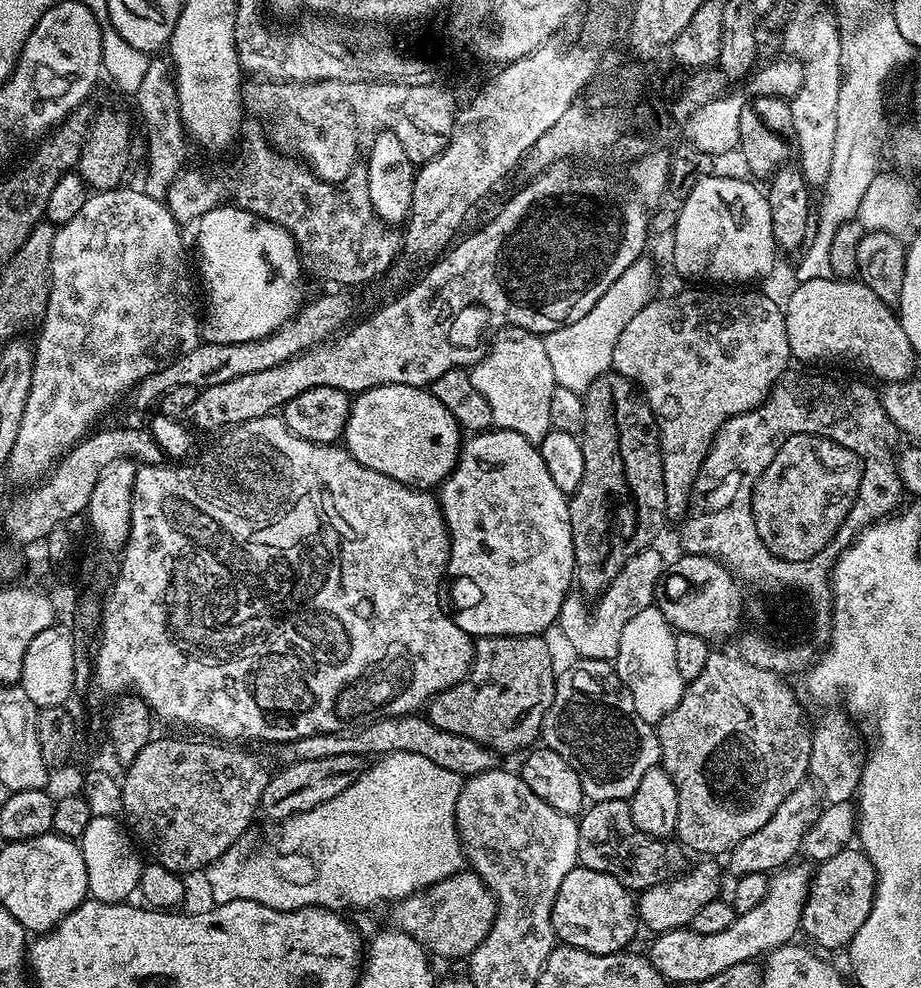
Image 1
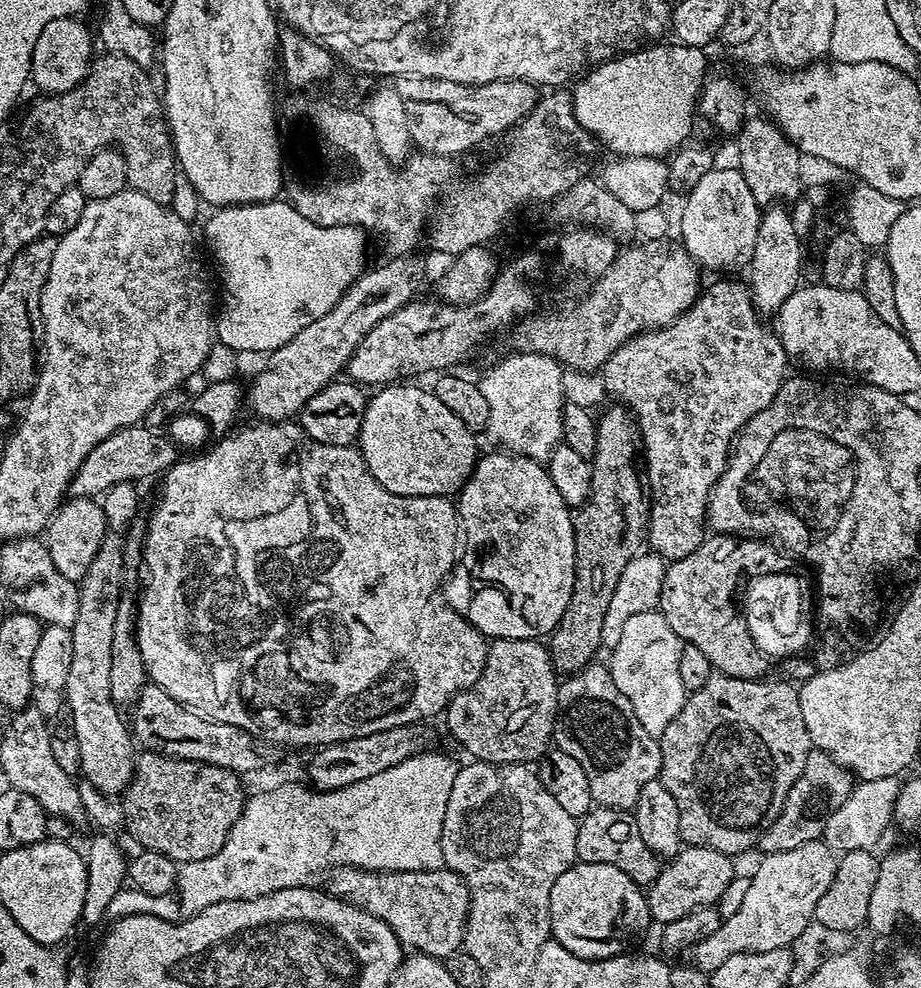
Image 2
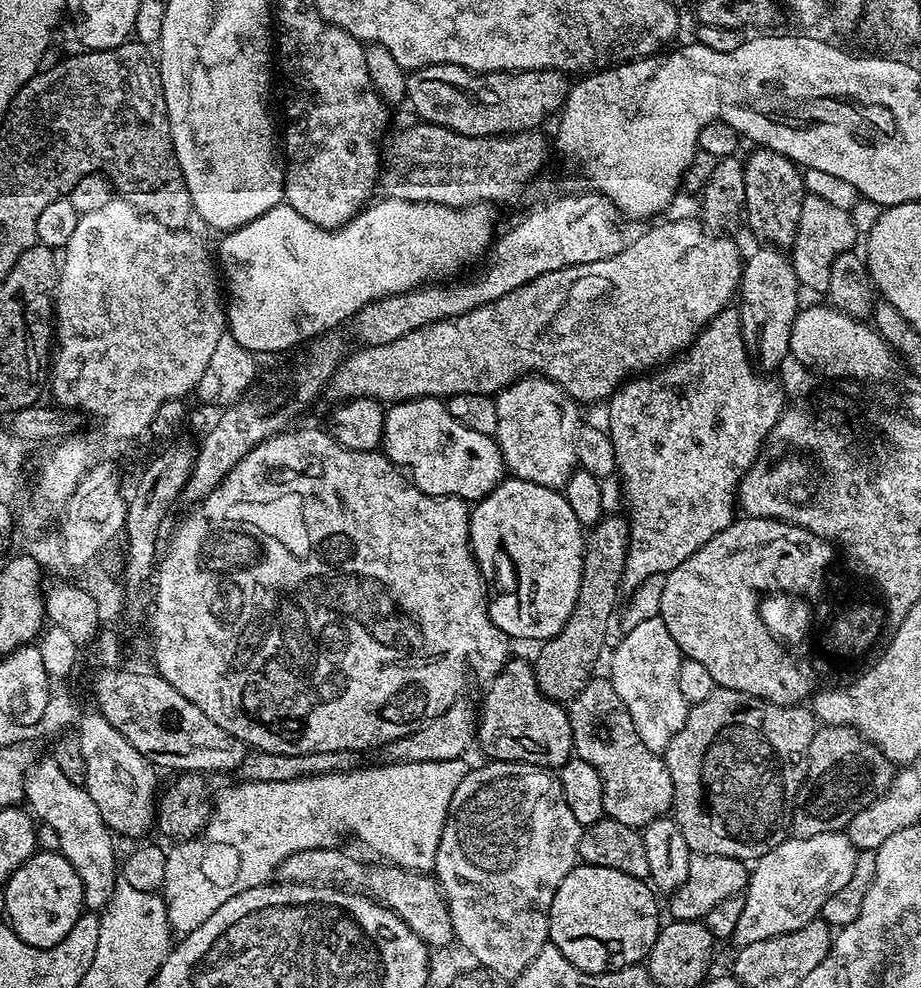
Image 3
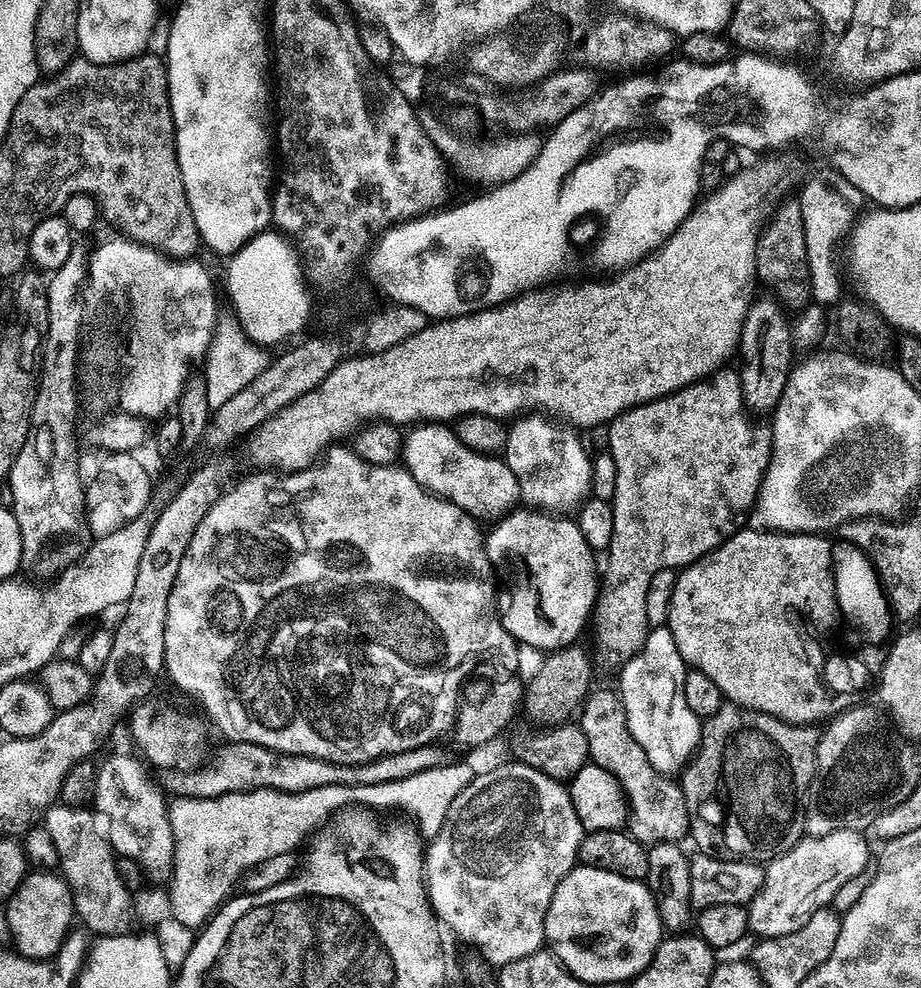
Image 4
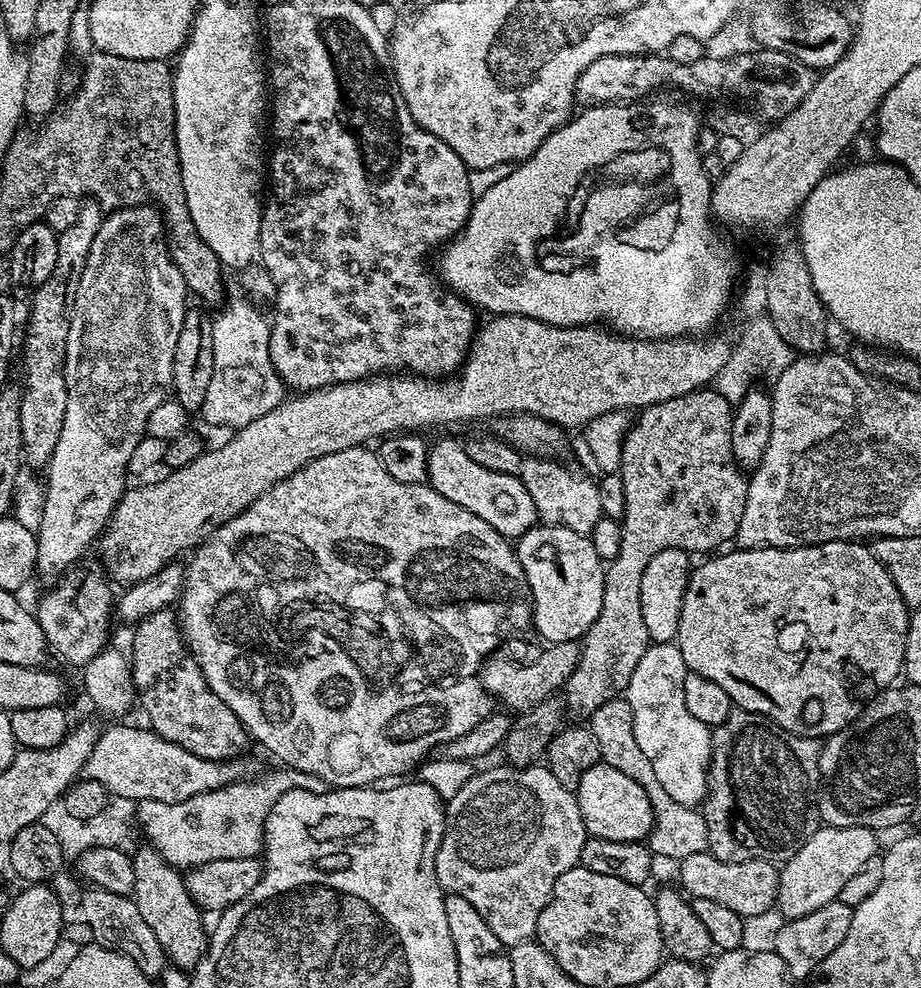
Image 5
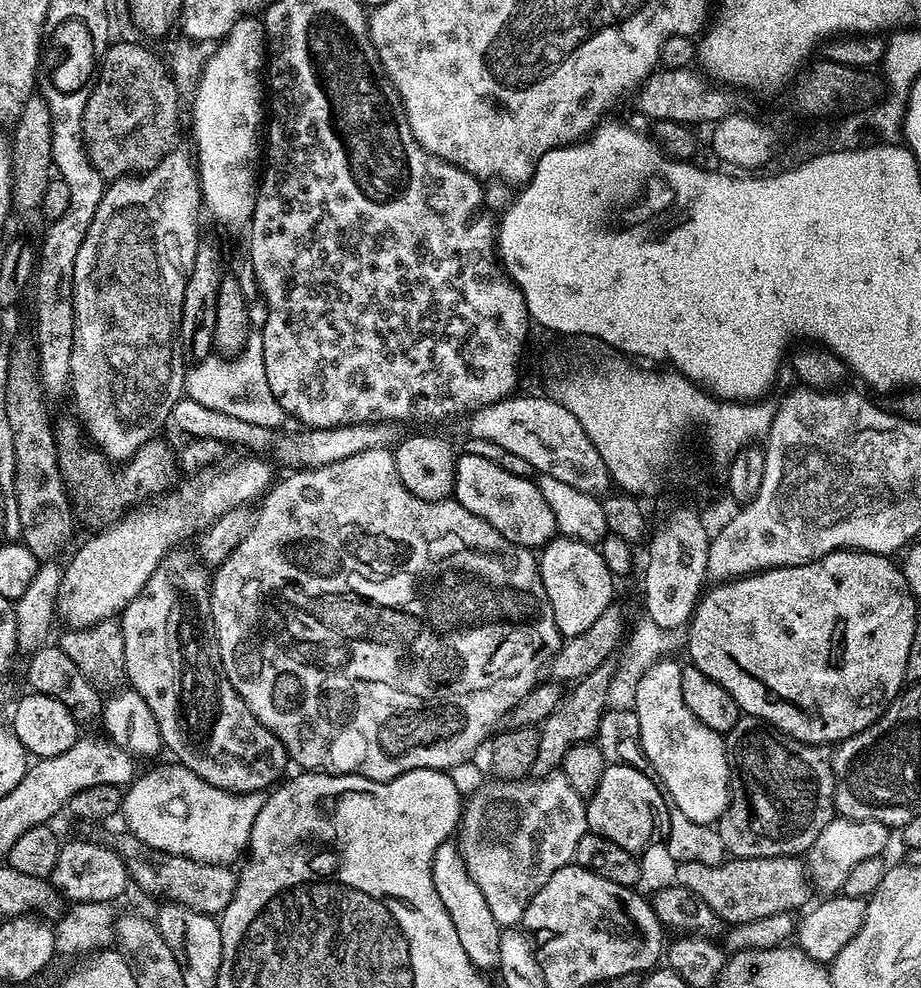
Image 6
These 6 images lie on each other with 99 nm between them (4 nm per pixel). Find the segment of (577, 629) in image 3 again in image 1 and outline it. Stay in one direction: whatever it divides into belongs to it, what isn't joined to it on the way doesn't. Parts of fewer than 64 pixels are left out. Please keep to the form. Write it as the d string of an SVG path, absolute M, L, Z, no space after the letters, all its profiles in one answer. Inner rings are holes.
M611 370L590 382L584 397L584 426L578 435L586 470L575 495L582 498L596 488L600 508L584 508L580 498L568 501L574 538L575 587L585 597L598 598L642 549L649 547L666 517L662 482L660 432L643 395L631 380Z

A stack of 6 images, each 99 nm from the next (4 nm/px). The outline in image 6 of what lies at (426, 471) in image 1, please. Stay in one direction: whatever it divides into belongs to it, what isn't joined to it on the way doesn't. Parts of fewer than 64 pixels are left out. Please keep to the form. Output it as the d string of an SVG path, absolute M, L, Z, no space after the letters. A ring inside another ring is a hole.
M467 451L455 459L454 499L466 506L470 514L478 514L478 518L490 522L502 538L523 548L539 550L557 535L554 513L546 506L546 498L542 498L542 490L535 479L510 474L510 470L502 470L502 466L494 466L494 462Z

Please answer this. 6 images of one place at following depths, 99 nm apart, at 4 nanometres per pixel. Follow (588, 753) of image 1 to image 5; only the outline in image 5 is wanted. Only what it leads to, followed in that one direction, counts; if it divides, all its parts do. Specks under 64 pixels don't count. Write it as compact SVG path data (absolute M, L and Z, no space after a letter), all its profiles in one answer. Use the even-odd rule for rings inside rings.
M617 698L598 706L590 717L590 727L594 738L598 738L598 750L603 763L614 766L614 770L622 770L622 774L630 774L646 790L652 807L652 832L648 835L647 845L653 857L665 856L668 860L679 862L690 858L690 854L708 851L708 831L703 811L682 806L682 802L674 802L662 782L654 775L654 766L646 754L642 754L638 746L638 738L634 734L634 714L630 710L630 702L626 698Z

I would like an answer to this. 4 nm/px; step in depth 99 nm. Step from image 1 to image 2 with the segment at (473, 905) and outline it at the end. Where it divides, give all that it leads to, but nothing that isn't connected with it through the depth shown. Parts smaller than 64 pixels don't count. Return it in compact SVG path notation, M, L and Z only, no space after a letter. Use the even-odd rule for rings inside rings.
M342 866L332 869L327 880L329 896L345 900L358 910L366 910L366 914L374 914L374 918L394 930L405 949L437 958L449 958L461 951L464 928L468 925L470 894L464 879L449 868L421 872L367 872Z

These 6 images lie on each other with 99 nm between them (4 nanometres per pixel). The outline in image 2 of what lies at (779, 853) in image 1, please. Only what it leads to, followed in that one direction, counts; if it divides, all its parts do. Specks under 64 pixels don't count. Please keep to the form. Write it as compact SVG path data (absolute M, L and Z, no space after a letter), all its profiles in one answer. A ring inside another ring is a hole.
M815 750L808 753L806 766L802 766L802 774L790 786L790 790L784 799L782 810L778 818L760 836L758 848L761 853L785 852L794 850L794 846L802 846L811 840L820 840L824 821L846 798L851 794L854 787L854 777L847 768L834 762L834 758L827 756L825 752Z

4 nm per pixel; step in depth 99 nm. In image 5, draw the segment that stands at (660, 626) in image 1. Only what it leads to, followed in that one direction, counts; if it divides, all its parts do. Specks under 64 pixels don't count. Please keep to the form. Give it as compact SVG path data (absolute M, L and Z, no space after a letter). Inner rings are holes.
M675 643L652 644L646 654L642 654L642 662L638 662L638 670L634 670L634 678L630 678L626 699L630 702L630 710L634 714L634 734L638 738L638 746L646 758L654 766L654 775L666 794L674 798L674 802L682 802L682 806L696 808L703 805L708 794L708 765L712 762L712 734L707 724L698 722L690 710L686 710L686 694L684 679L688 668L682 662L682 654Z

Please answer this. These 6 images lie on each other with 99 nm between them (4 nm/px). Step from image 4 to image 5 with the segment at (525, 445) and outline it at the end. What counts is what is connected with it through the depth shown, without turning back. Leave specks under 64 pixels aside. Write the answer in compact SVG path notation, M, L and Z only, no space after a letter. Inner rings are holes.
M531 454L521 459L519 478L522 486L526 486L526 491L530 493L530 498L534 498L536 515L545 525L557 524L566 530L574 530L574 534L591 537L594 526L598 526L604 515L595 479L571 472L566 465L559 464L556 458Z

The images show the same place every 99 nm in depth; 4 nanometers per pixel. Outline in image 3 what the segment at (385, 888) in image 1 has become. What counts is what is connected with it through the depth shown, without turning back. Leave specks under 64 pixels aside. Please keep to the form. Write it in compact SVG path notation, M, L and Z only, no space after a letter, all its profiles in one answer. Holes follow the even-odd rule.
M463 759L443 760L442 762L412 762L410 764L384 762L381 763L381 768L370 768L368 770L360 768L351 772L331 772L322 776L306 776L298 780L287 780L286 782L254 782L249 780L239 782L240 784L234 785L233 788L222 789L217 796L215 793L212 815L209 816L208 825L204 828L204 831L190 840L173 843L171 845L173 848L169 847L167 849L166 882L162 892L166 897L168 919L171 921L171 927L176 930L178 928L191 930L202 926L202 922L206 922L206 918L210 918L210 914L214 914L214 910L218 910L218 906L230 902L230 898L234 898L246 890L254 890L258 886L269 883L276 875L276 867L286 858L290 858L292 854L298 854L300 850L337 847L343 836L357 836L366 847L373 848L380 855L377 857L391 862L397 868L407 868L413 872L423 872L425 874L431 873L436 866L438 842L442 838L442 830L448 817L448 807L454 798L454 790L458 790L458 782L462 782L462 778L470 770L469 765L464 765L464 763Z

